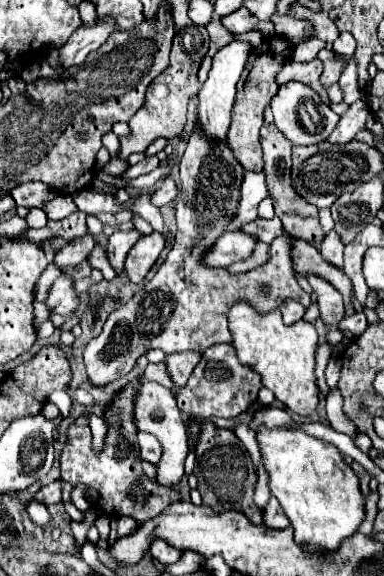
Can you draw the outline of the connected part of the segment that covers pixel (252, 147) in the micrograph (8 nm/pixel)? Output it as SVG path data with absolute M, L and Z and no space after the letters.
M267 36L257 48L251 50L244 71L237 83L236 101L232 109L231 128L227 134L227 144L233 150L233 156L237 162L251 172L263 170L263 158L261 158L260 130L263 126L263 112L267 104L271 102L271 96L277 92L279 84L275 76L279 68L287 62L287 58L293 52L295 40L287 40L283 36Z

